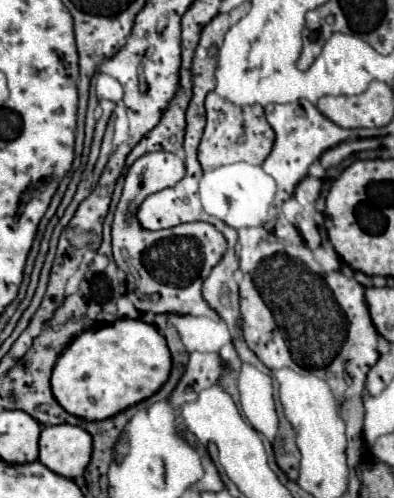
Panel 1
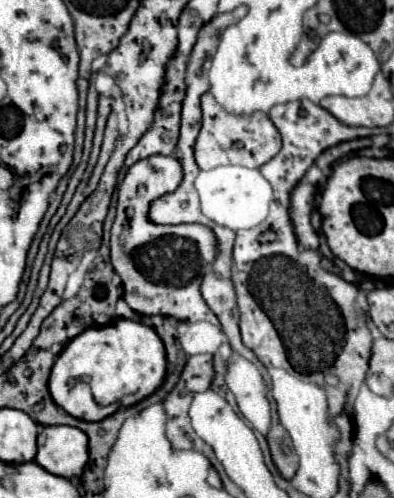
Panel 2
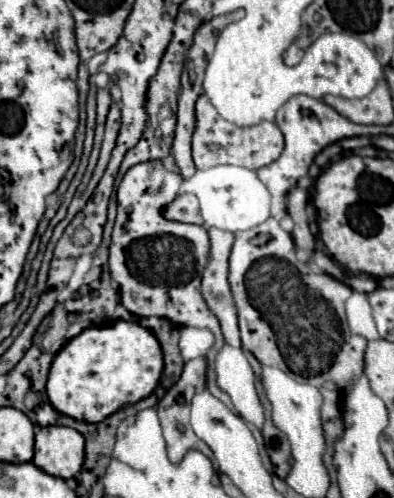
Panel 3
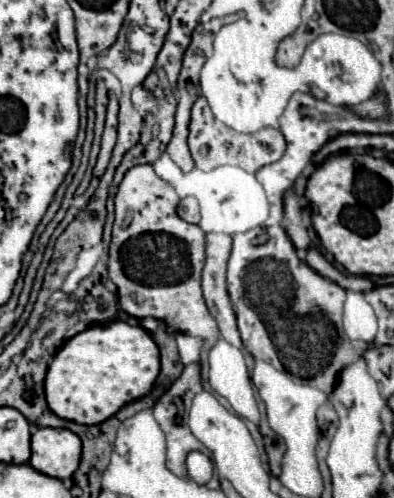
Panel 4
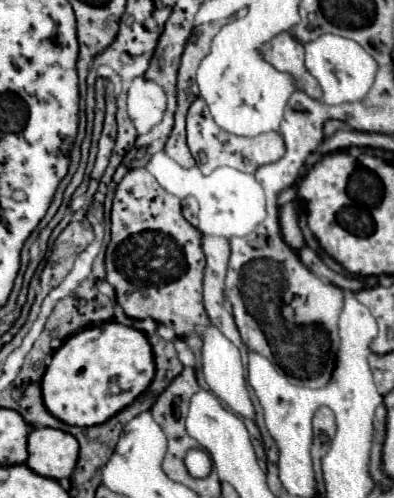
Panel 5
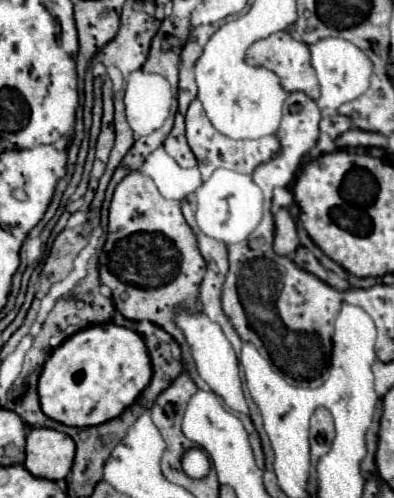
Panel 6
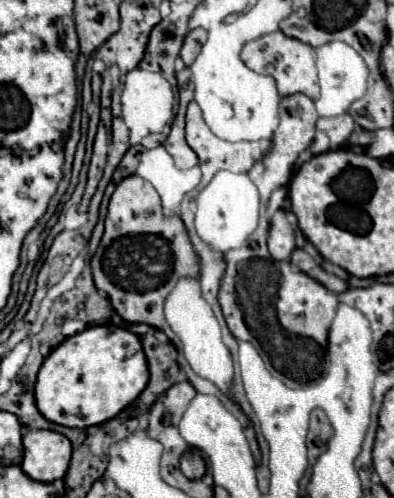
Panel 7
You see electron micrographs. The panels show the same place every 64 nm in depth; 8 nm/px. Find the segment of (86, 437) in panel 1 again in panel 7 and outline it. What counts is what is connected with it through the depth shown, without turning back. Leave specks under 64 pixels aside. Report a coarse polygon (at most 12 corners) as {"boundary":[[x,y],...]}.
{"boundary":[[54,430],[24,434],[22,470],[64,478],[72,444]]}

